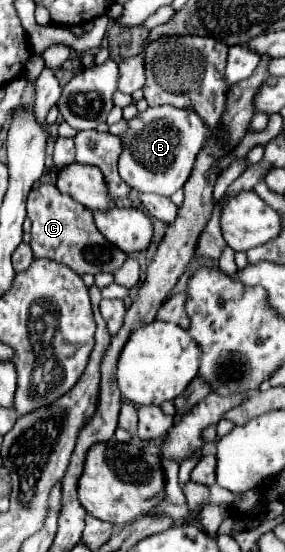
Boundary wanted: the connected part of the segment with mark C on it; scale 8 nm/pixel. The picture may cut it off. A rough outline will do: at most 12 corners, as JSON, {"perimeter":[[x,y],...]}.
{"perimeter":[[54,184],[28,196],[34,258],[76,274],[118,270],[128,256],[88,208]]}

